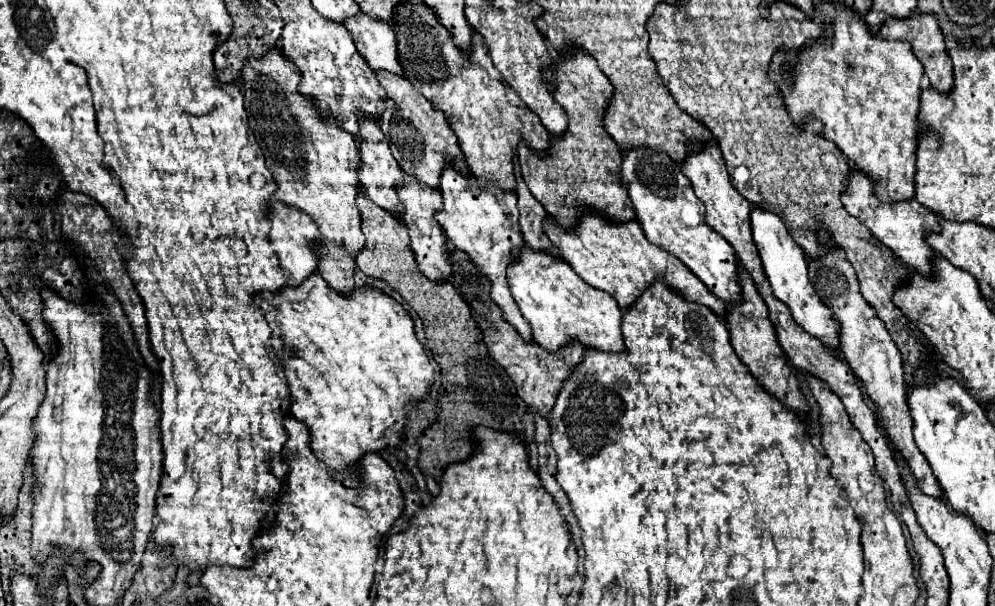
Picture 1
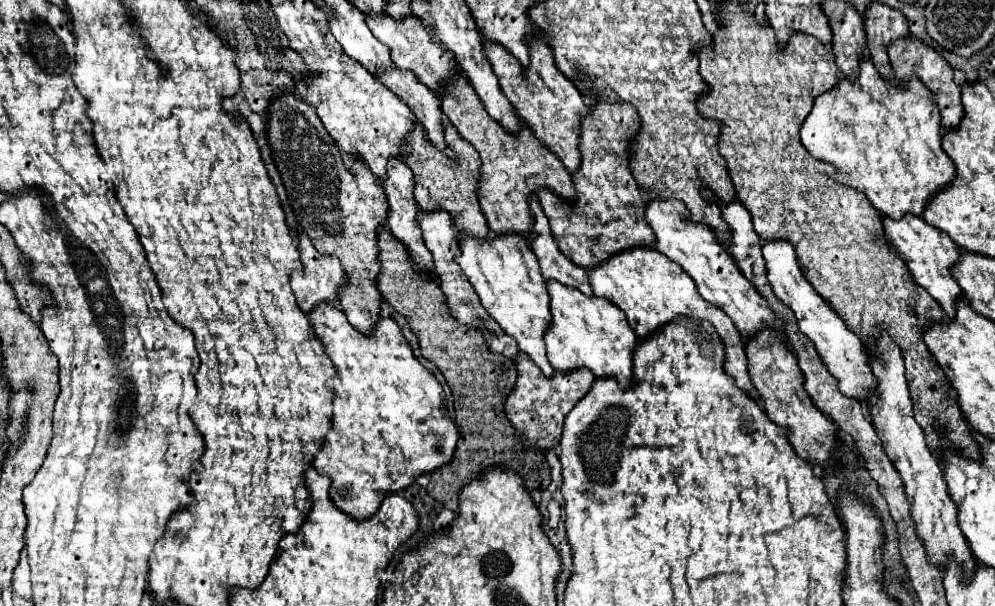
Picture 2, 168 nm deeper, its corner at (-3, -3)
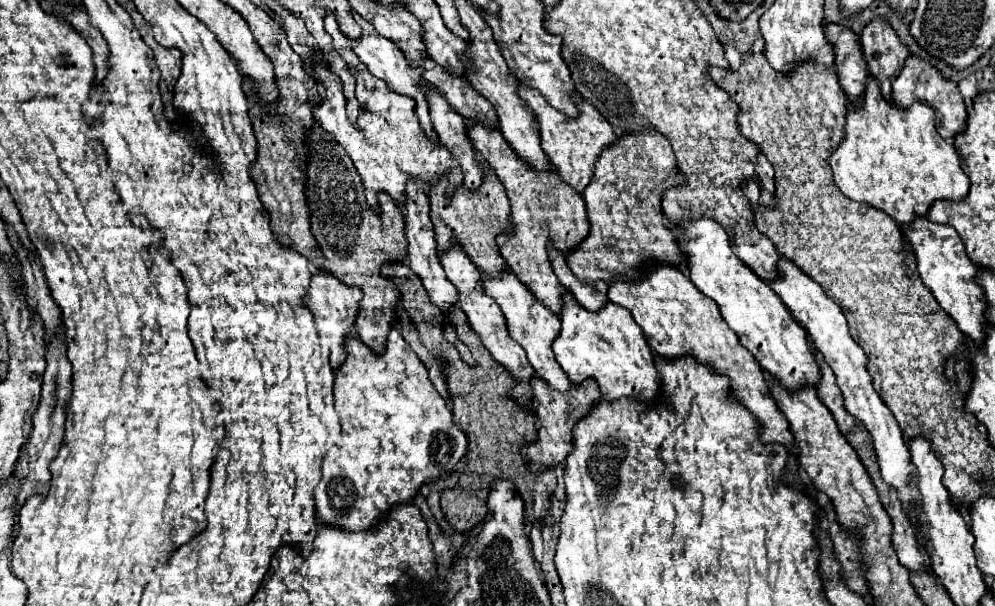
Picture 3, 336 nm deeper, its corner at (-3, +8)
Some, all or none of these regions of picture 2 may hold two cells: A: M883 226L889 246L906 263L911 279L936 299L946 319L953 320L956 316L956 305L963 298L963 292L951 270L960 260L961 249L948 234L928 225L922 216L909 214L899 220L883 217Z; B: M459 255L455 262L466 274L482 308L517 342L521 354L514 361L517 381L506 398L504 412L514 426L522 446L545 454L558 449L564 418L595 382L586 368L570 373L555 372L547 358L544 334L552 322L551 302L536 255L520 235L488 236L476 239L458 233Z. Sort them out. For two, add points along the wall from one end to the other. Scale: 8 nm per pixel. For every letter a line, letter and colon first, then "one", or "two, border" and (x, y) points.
A: one
B: two, border (521, 353), (523, 352), (548, 378), (551, 378), (555, 372)

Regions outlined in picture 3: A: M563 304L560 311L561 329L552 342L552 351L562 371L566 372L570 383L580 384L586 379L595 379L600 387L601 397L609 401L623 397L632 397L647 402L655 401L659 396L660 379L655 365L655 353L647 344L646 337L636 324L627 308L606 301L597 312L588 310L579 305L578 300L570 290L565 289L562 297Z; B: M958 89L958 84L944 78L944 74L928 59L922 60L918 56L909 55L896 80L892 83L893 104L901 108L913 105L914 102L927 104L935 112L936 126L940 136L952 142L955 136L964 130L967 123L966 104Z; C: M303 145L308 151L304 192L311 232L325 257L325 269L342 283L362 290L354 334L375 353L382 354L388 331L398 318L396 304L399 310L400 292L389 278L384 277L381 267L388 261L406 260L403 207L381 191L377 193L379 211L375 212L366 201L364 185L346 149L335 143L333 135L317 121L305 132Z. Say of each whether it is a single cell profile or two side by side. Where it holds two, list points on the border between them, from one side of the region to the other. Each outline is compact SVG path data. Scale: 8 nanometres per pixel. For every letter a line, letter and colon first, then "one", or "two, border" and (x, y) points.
A: one
B: one
C: one

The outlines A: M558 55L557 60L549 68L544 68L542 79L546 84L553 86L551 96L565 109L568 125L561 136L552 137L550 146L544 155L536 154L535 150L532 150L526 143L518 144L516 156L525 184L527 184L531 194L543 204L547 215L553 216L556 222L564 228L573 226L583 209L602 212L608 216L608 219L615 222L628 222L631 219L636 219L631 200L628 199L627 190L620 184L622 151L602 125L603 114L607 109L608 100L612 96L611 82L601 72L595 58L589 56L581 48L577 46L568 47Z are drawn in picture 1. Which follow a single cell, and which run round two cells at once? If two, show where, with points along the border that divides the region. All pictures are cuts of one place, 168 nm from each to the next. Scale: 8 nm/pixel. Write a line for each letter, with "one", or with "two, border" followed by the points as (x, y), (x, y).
A: one

